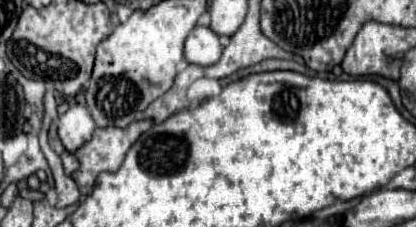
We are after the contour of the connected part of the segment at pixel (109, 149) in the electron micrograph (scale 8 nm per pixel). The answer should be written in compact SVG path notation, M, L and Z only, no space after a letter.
M144 119L144 121L134 121L126 129L108 127L106 131L98 131L98 129L94 131L94 137L90 139L90 143L82 145L74 153L80 161L80 169L72 173L72 177L78 183L82 195L88 195L92 191L94 181L102 171L116 171L122 165L132 143L144 131L148 131L150 125L152 121Z

